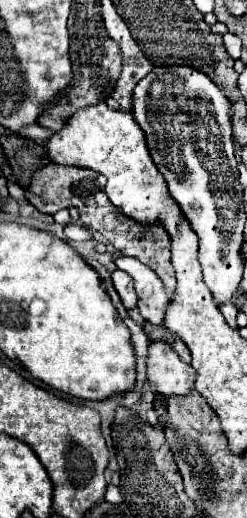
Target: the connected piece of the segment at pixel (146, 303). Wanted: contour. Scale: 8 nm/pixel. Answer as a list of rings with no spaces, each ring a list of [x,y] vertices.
[[[132,257],[116,259],[116,267],[126,271],[134,279],[140,315],[154,325],[164,325],[168,297],[164,293],[164,287],[160,283],[158,275],[150,267],[146,267],[144,263],[140,263],[138,259],[132,259]]]

